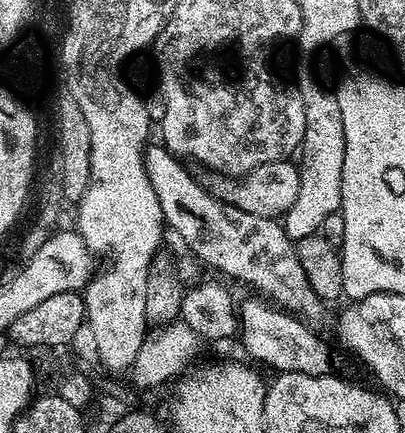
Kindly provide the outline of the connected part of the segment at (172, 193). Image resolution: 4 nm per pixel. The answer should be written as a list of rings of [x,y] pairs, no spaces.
[[[152,145],[144,147],[144,167],[171,233],[173,230],[204,261],[232,278],[249,282],[265,294],[265,299],[273,298],[272,302],[285,311],[299,312],[303,306],[317,305],[316,294],[298,262],[294,242],[277,219],[242,212],[236,206],[228,205],[223,197],[207,194],[167,146]]]

